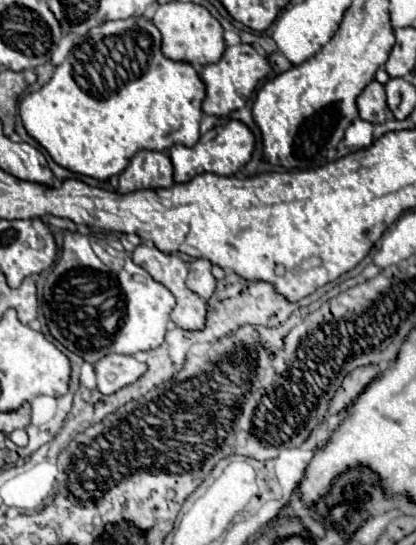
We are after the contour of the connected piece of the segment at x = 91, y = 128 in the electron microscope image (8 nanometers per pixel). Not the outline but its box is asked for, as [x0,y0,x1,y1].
[20,18,204,180]

